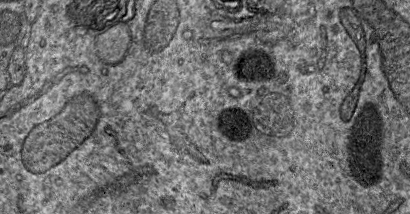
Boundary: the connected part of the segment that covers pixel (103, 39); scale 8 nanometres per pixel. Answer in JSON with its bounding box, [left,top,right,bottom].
[96,22,131,64]

